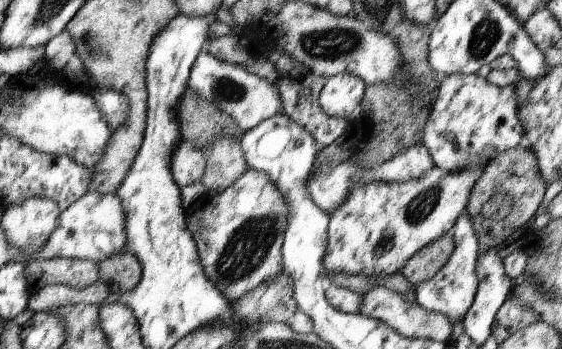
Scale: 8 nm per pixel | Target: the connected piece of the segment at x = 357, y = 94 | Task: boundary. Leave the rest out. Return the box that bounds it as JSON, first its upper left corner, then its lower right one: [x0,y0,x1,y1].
[318,73,365,118]

